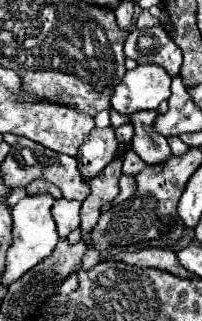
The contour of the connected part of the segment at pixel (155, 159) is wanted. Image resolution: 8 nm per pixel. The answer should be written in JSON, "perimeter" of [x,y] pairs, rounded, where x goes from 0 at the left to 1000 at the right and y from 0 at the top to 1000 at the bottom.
{"perimeter":[[[688,349],[658,361],[663,424],[649,436],[649,461],[668,480],[728,505],[728,511],[787,511],[797,498],[827,498],[847,486],[837,449],[817,424],[757,405],[757,380],[777,368],[777,349]]]}

